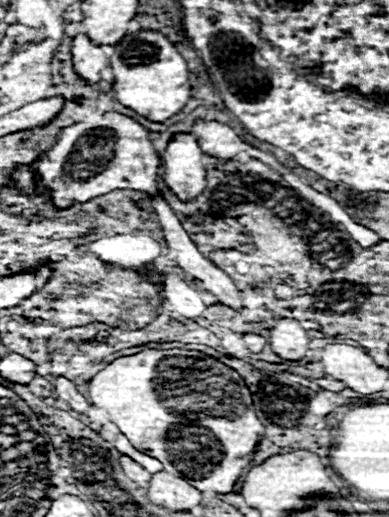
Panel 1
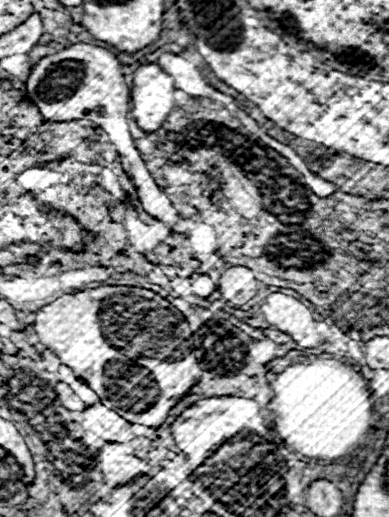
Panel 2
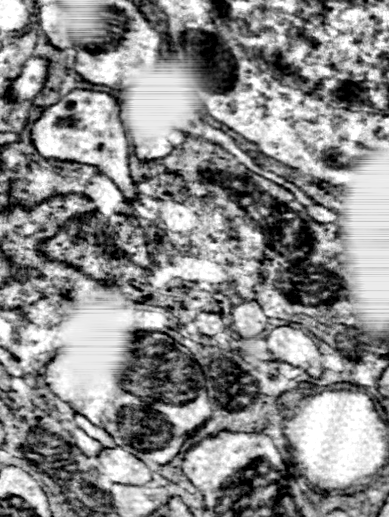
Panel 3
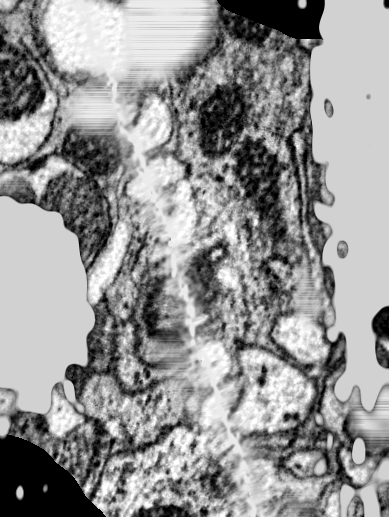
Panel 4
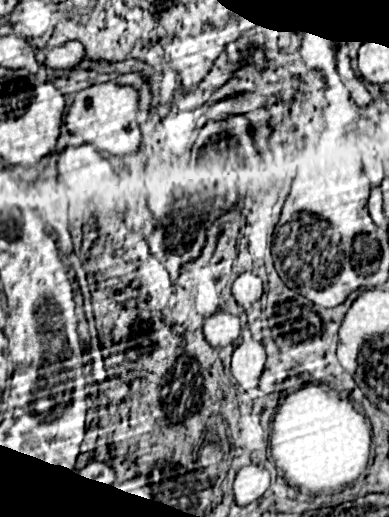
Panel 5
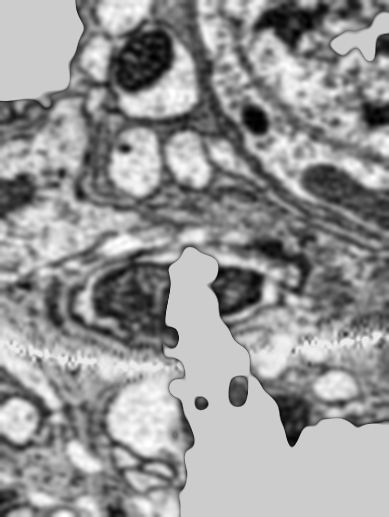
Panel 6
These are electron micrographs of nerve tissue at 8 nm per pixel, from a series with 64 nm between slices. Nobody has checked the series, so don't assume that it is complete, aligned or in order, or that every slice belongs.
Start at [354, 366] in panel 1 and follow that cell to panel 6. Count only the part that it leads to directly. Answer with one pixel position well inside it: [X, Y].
[333, 387]

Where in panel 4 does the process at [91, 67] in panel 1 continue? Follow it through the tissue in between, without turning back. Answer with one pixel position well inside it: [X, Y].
[362, 469]

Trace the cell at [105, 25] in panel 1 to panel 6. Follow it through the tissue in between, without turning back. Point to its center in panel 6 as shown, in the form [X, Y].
[126, 2]

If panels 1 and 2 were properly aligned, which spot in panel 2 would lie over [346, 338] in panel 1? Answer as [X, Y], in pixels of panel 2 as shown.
[292, 292]

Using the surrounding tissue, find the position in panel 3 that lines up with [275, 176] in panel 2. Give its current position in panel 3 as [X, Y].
[275, 213]

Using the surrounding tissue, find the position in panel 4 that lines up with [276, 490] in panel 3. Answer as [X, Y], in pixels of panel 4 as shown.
[9, 63]

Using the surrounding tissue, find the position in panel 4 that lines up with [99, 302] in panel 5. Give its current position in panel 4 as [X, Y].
[295, 209]

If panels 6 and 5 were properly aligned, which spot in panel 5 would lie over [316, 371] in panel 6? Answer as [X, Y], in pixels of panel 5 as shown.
[238, 338]

